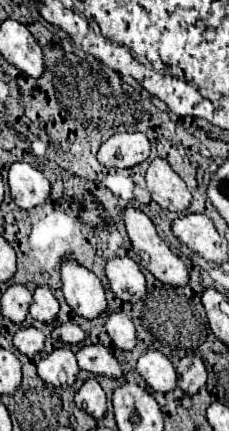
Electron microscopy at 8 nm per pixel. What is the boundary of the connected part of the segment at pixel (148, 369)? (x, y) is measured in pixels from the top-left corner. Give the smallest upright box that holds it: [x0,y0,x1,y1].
[135,350,177,392]

